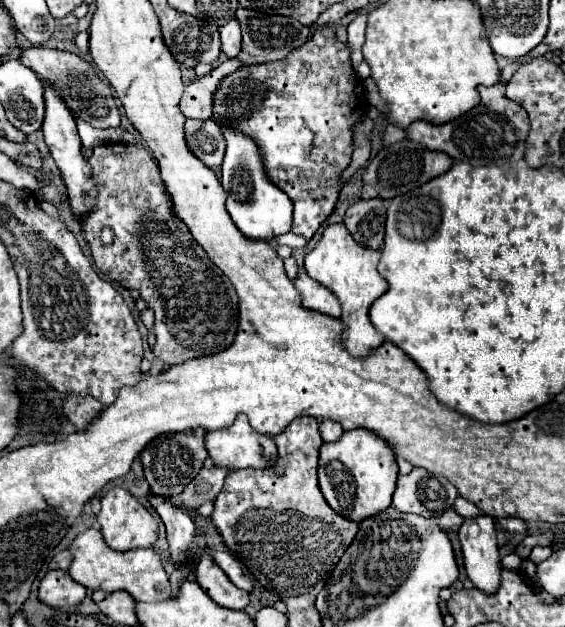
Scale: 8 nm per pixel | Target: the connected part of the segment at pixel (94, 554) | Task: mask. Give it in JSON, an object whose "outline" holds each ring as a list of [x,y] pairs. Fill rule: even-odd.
{"outline":[[[89,528],[75,536],[75,540],[69,546],[69,552],[73,556],[73,562],[69,566],[71,578],[89,590],[101,588],[107,594],[115,590],[125,590],[135,600],[141,600],[141,602],[159,602],[173,594],[169,576],[165,574],[161,558],[153,552],[153,548],[135,548],[127,552],[117,552],[107,546],[99,530]]]}

